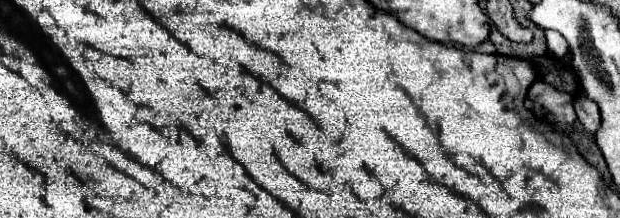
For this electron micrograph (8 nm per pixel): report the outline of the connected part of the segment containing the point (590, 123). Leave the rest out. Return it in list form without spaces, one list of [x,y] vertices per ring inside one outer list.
[[[579,97],[575,101],[575,111],[577,111],[577,117],[581,121],[581,125],[593,135],[597,133],[599,125],[601,125],[601,113],[599,113],[599,107],[595,101],[591,101],[589,97]]]

